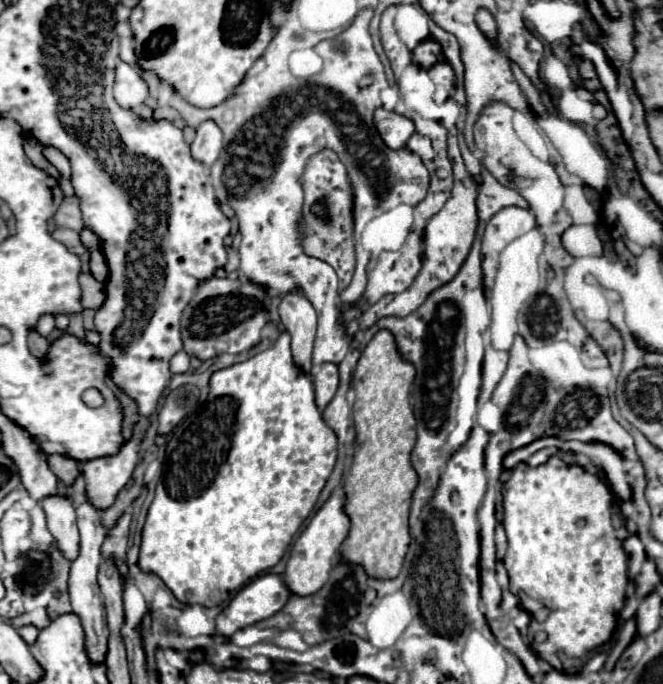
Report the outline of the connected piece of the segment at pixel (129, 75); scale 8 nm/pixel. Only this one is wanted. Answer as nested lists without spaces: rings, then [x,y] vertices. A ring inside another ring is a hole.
[[[125,62],[117,64],[113,96],[121,108],[135,110],[147,98],[147,84],[143,80],[143,72],[137,66],[129,66]]]

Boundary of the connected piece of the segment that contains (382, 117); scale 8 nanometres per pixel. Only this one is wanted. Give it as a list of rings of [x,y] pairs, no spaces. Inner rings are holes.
[[[377,108],[375,110],[375,126],[379,130],[379,136],[383,138],[383,142],[391,148],[391,150],[399,150],[405,148],[407,140],[411,138],[415,126],[409,118],[395,114],[395,112],[387,112],[385,108]]]

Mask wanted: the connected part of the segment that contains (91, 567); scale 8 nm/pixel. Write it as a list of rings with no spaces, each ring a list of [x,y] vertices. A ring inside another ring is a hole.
[[[89,502],[77,508],[77,526],[81,534],[81,546],[79,546],[79,558],[71,564],[71,570],[69,570],[69,600],[71,600],[73,612],[81,618],[81,626],[87,636],[87,652],[91,654],[91,660],[103,662],[103,650],[107,650],[107,624],[105,624],[103,596],[99,594],[99,586],[97,586],[97,572],[103,560],[101,544],[107,536],[107,530],[101,524],[99,510],[95,510]]]

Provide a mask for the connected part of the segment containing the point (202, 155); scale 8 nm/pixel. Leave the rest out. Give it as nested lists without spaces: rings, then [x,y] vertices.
[[[203,122],[197,130],[197,136],[191,144],[191,156],[205,164],[207,168],[213,166],[213,162],[217,160],[221,148],[223,148],[223,134],[221,130],[215,126],[215,122]]]

